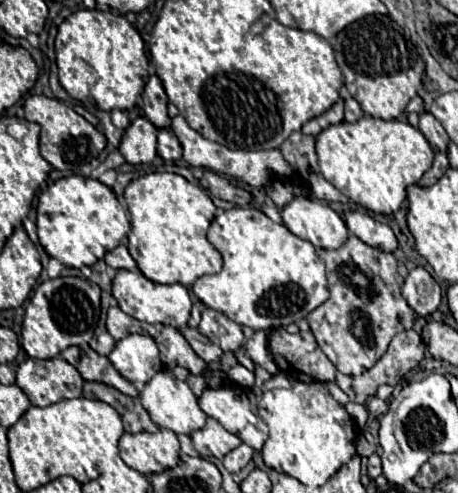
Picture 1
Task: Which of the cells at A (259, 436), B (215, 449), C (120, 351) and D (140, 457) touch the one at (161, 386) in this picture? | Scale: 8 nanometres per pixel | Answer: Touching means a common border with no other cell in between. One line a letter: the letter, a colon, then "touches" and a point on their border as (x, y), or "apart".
A: touches (201, 408)
B: touches (199, 429)
C: touches (152, 377)
D: touches (169, 430)

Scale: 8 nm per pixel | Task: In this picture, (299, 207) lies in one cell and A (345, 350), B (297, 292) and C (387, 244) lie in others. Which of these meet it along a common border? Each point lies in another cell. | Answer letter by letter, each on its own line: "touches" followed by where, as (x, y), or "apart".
A: touches (338, 247)
B: touches (298, 236)
C: touches (346, 224)

